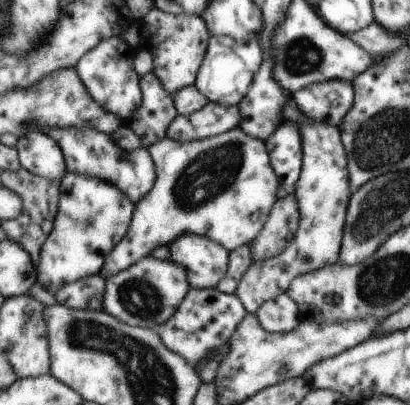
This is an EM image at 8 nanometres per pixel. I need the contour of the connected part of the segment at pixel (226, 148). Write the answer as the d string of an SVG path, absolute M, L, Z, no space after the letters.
M239 126L214 137L181 144L166 136L147 150L156 168L154 187L145 195L145 200L135 204L129 232L121 244L117 244L106 256L99 272L105 280L133 266L137 260L151 254L157 246L172 243L183 235L208 236L228 251L249 245L259 236L270 210L278 200L276 192L280 185L265 142L250 137Z

